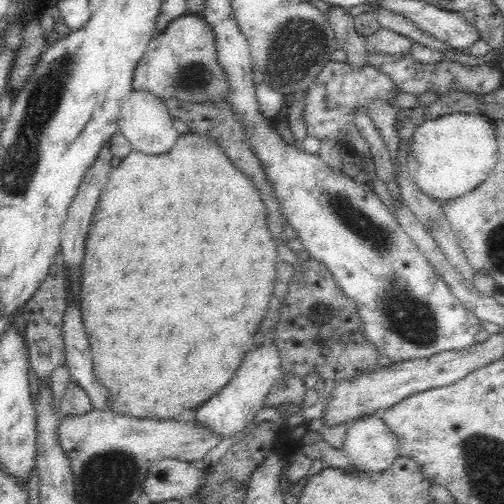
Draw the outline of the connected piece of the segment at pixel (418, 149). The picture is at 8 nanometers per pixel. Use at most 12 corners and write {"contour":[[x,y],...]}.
{"contour":[[452,113],[413,132],[407,172],[439,203],[497,163],[493,121]]}

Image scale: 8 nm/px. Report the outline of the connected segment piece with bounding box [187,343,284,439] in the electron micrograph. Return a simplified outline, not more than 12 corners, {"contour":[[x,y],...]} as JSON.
{"contour":[[277,345],[250,347],[196,419],[224,438],[264,408],[283,376]]}

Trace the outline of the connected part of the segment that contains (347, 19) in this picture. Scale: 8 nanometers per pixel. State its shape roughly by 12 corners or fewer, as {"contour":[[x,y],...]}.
{"contour":[[330,6],[328,20],[352,68],[367,64],[367,37],[354,16]]}

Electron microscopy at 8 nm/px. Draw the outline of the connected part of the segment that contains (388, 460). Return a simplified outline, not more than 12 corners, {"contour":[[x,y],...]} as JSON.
{"contour":[[364,416],[343,450],[358,471],[393,465],[398,440],[383,419]]}

